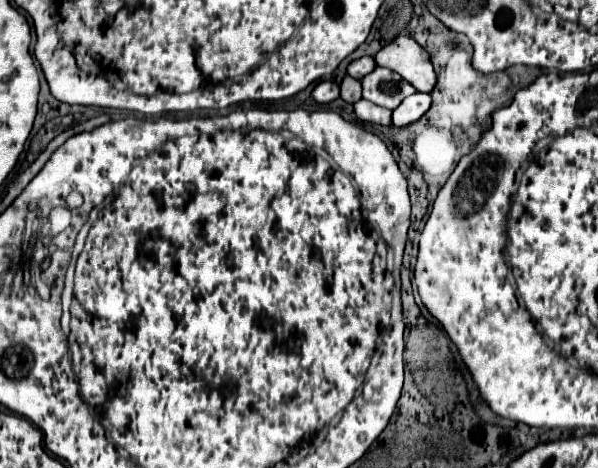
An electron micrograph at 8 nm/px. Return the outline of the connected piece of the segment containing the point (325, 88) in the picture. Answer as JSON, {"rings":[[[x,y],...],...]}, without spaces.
{"rings":[[[322,81],[316,85],[316,89],[312,91],[312,97],[318,101],[318,103],[330,103],[334,99],[340,97],[340,87],[338,83],[334,81]]]}

